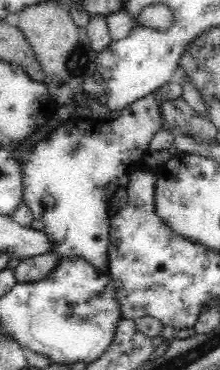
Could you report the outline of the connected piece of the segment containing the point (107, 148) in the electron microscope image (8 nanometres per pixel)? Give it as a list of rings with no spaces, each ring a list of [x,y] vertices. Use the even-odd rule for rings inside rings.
[[[177,79],[166,83],[163,87],[160,87],[154,94],[146,95],[137,101],[134,101],[131,105],[124,107],[121,110],[121,115],[119,115],[119,110],[115,110],[115,115],[107,113],[103,109],[103,117],[96,115],[93,118],[79,118],[76,116],[71,116],[67,121],[63,122],[56,127],[55,130],[51,131],[45,138],[38,141],[30,150],[21,153],[19,157],[19,165],[22,168],[22,187],[23,196],[22,203],[32,212],[33,218],[35,220],[40,220],[45,225],[44,233],[47,238],[52,242],[54,247],[52,248],[52,255],[57,255],[58,257],[81,257],[92,263],[95,267],[101,270],[107,270],[107,259],[108,259],[108,246],[110,245],[110,228],[108,210],[110,202],[113,200],[116,190],[120,186],[127,186],[131,175],[135,174],[138,170],[145,168],[144,158],[149,153],[148,145],[151,138],[159,132],[159,121],[163,118],[161,112],[159,112],[159,101],[161,99],[175,99],[175,97],[182,97],[182,87],[180,86]]]

